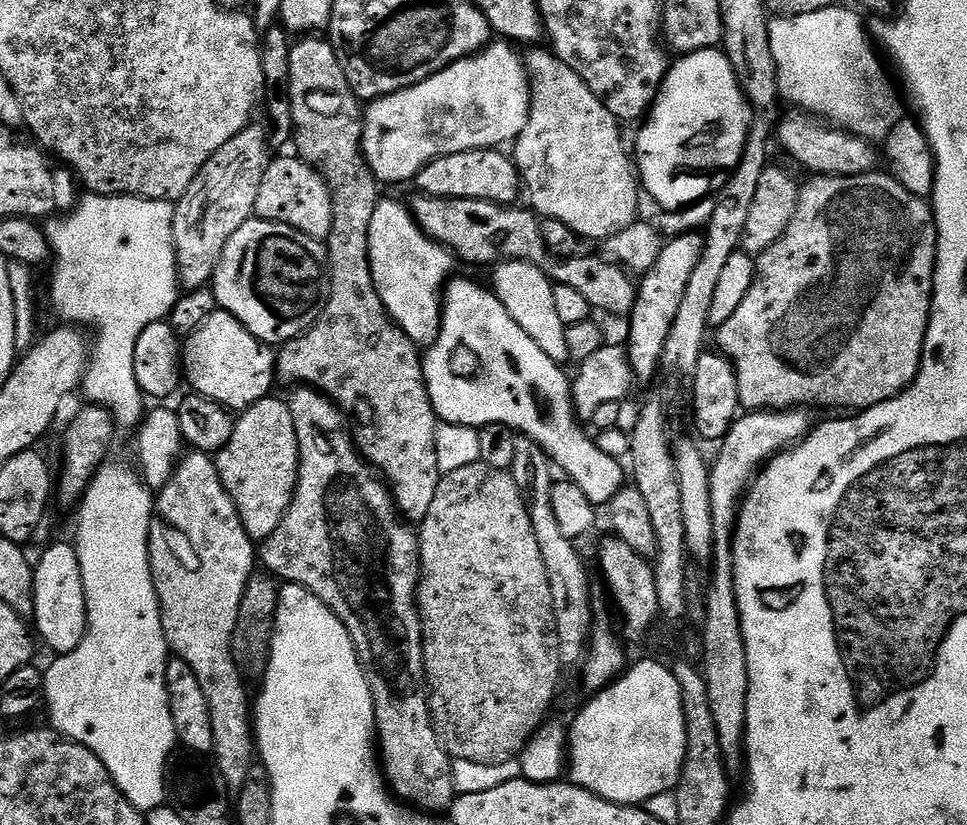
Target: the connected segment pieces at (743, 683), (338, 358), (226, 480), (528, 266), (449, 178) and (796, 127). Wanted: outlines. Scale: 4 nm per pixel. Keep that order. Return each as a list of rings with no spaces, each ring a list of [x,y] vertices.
[[[785,410],[782,412],[748,412],[741,415],[731,430],[719,441],[720,453],[710,464],[712,477],[710,478],[710,510],[714,520],[714,550],[710,567],[712,567],[712,581],[707,581],[704,594],[704,618],[702,633],[704,636],[704,655],[702,671],[706,682],[706,694],[710,698],[710,711],[714,714],[714,727],[718,730],[718,738],[724,765],[729,773],[745,767],[744,731],[746,730],[746,702],[748,701],[748,667],[746,666],[746,642],[742,638],[742,622],[738,614],[738,598],[734,590],[734,558],[732,557],[732,533],[736,531],[736,514],[740,511],[740,501],[744,499],[757,472],[779,452],[787,452],[789,448],[800,443],[810,431],[808,424],[809,413],[804,410]]]
[[[308,34],[291,45],[290,102],[295,151],[301,160],[323,174],[332,195],[334,218],[326,241],[330,269],[330,295],[322,314],[298,338],[279,345],[275,353],[275,375],[291,386],[307,386],[324,393],[350,421],[350,435],[356,451],[367,463],[382,473],[397,509],[409,521],[426,518],[434,502],[434,494],[442,475],[438,466],[436,429],[438,417],[432,409],[428,387],[424,381],[422,352],[398,325],[392,321],[370,274],[368,235],[370,218],[382,199],[375,174],[364,157],[364,113],[361,101],[352,91],[350,82],[334,54],[331,43],[316,34]]]
[[[275,395],[263,396],[249,408],[243,409],[235,417],[230,442],[220,452],[215,453],[216,469],[222,478],[222,486],[230,494],[234,506],[240,515],[242,526],[247,530],[253,542],[263,542],[278,530],[286,510],[290,506],[292,496],[296,493],[296,479],[300,469],[300,451],[298,450],[298,434],[294,434],[294,418],[290,414],[287,403],[283,399],[275,400]]]
[[[505,260],[496,264],[491,272],[491,291],[495,292],[502,306],[506,306],[506,314],[510,314],[510,318],[514,318],[514,322],[518,322],[518,326],[522,326],[522,330],[526,330],[552,360],[567,361],[566,326],[562,318],[558,318],[558,310],[554,310],[554,284],[547,271],[529,260]]]
[[[495,148],[466,150],[458,154],[440,156],[432,160],[414,178],[419,191],[425,196],[437,196],[447,200],[489,200],[495,204],[515,205],[522,196],[520,170],[511,155],[503,156]]]
[[[788,110],[778,120],[778,140],[780,144],[801,164],[809,168],[809,173],[822,176],[857,176],[873,171],[878,164],[878,152],[863,136],[853,136],[833,128],[825,121],[799,110]]]

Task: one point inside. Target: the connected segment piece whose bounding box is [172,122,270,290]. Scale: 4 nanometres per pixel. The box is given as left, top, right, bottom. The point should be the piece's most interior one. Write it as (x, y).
(221, 199)

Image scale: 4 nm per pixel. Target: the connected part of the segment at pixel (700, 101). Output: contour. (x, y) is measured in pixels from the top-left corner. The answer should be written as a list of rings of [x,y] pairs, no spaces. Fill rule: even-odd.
[[[703,48],[673,59],[656,101],[652,103],[652,111],[639,128],[636,152],[634,148],[638,179],[643,191],[647,195],[649,192],[661,204],[661,209],[685,209],[719,193],[724,183],[731,178],[732,171],[740,164],[748,132],[752,129],[752,109],[748,107],[744,91],[738,86],[726,53],[720,48]]]

